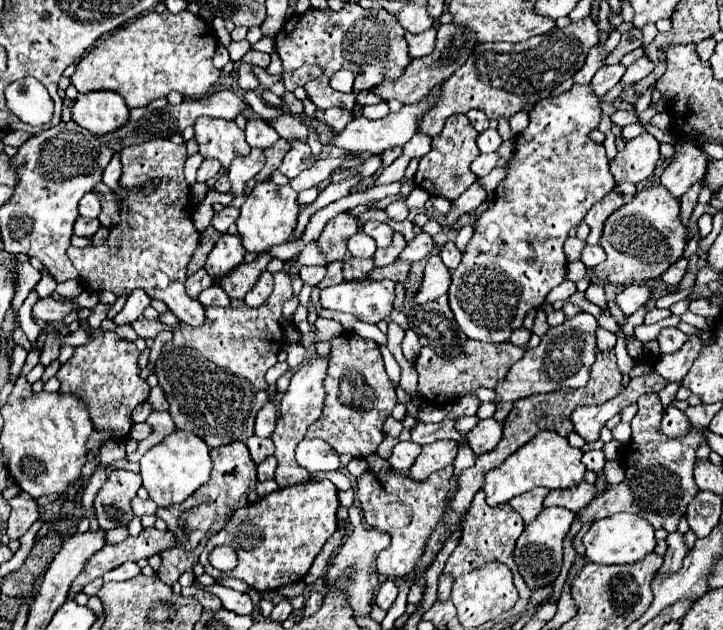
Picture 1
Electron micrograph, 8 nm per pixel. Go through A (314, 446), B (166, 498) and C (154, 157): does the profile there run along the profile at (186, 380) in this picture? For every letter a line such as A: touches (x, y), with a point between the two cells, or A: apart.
A: apart
B: touches (196, 435)
C: touches (197, 327)

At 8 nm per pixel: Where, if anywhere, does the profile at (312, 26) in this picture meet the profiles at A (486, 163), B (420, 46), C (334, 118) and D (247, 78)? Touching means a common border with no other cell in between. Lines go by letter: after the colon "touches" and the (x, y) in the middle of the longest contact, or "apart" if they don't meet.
A: apart
B: touches (407, 46)
C: touches (333, 107)
D: apart

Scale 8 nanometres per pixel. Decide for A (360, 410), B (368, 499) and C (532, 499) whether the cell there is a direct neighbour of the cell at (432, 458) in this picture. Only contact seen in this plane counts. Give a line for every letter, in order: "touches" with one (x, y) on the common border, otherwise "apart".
A: apart
B: touches (428, 476)
C: apart

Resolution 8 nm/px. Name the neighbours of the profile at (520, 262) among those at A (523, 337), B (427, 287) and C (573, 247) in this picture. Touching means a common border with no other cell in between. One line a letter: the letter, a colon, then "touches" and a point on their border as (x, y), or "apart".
A: touches (513, 331)
B: touches (450, 282)
C: touches (563, 250)

